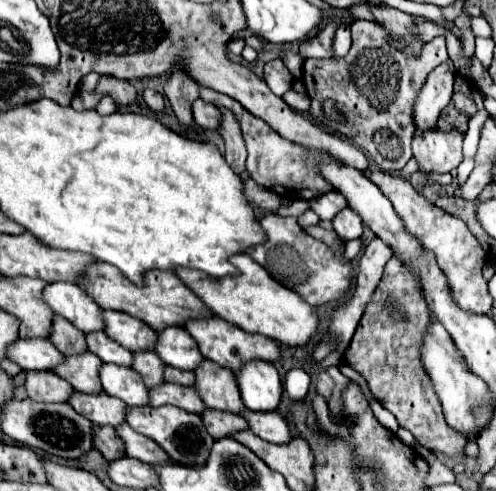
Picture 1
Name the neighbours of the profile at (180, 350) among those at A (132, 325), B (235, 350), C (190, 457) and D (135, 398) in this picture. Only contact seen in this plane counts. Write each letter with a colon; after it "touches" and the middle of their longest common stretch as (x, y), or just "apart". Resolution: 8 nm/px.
A: touches (156, 341)
B: touches (195, 341)
C: apart
D: apart

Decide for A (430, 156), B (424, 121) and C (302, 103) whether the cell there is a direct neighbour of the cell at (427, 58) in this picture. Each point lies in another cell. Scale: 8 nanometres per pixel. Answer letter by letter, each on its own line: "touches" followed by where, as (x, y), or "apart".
A: touches (411, 146)
B: touches (419, 92)
C: touches (310, 101)

